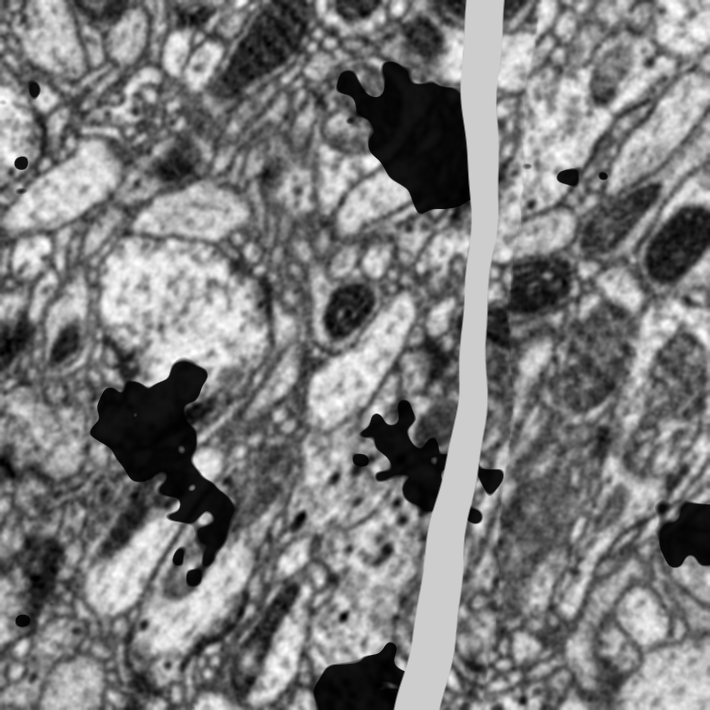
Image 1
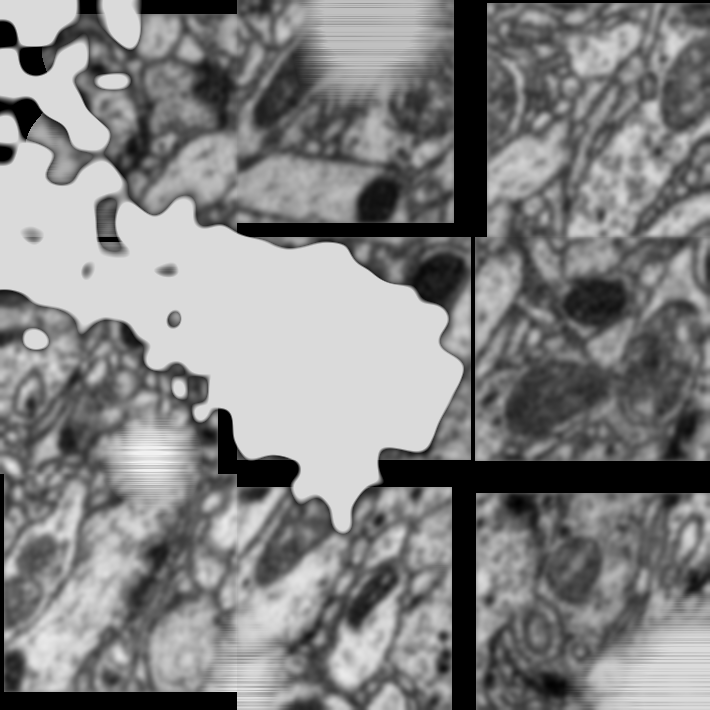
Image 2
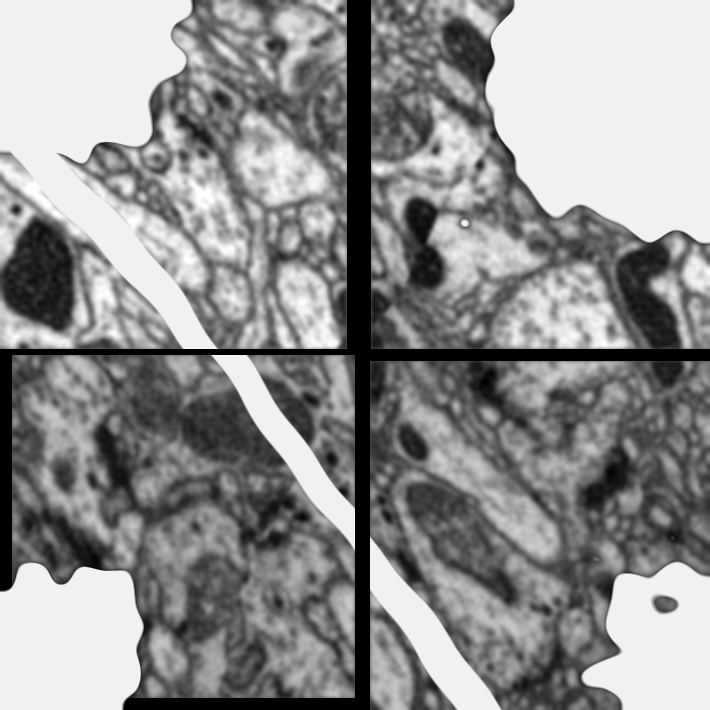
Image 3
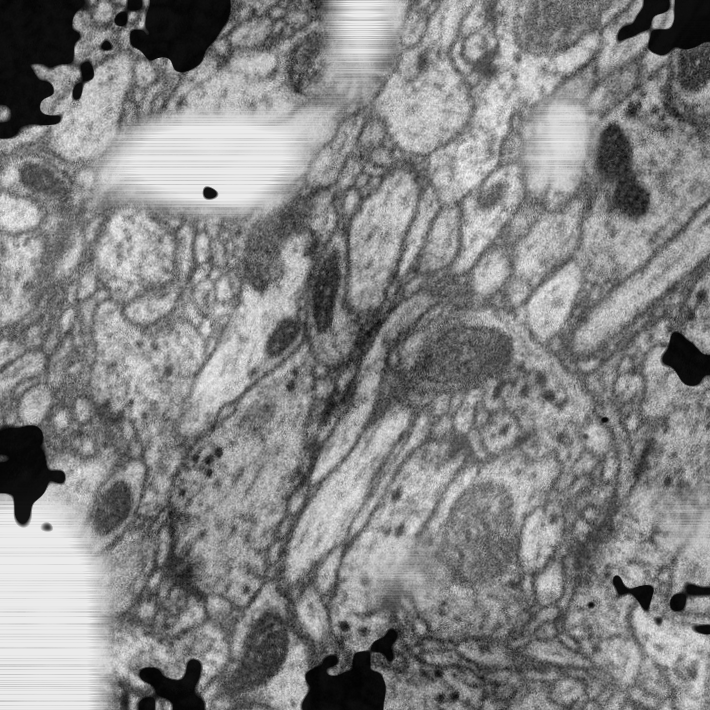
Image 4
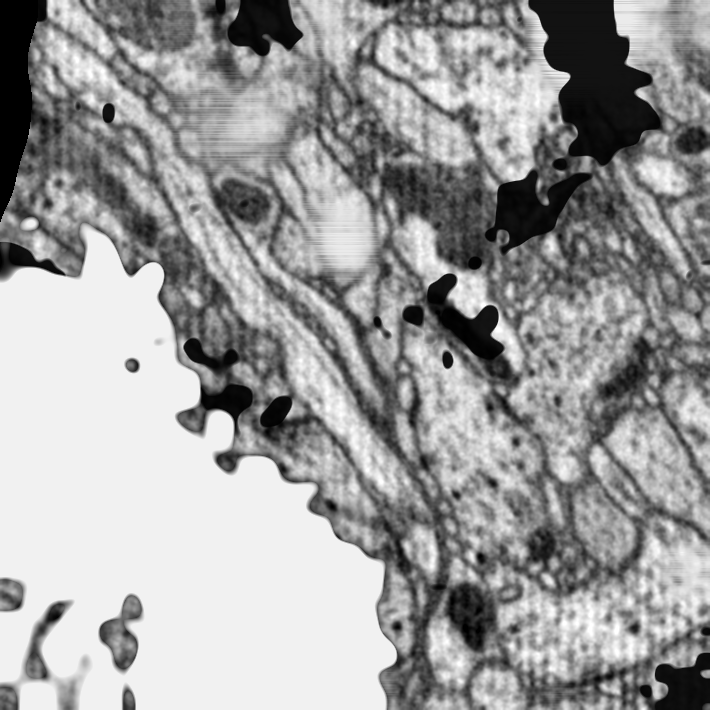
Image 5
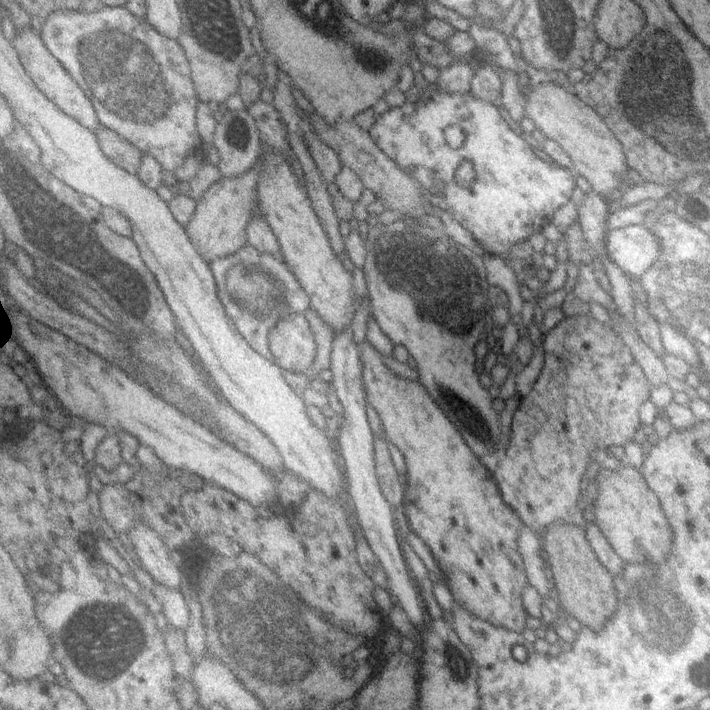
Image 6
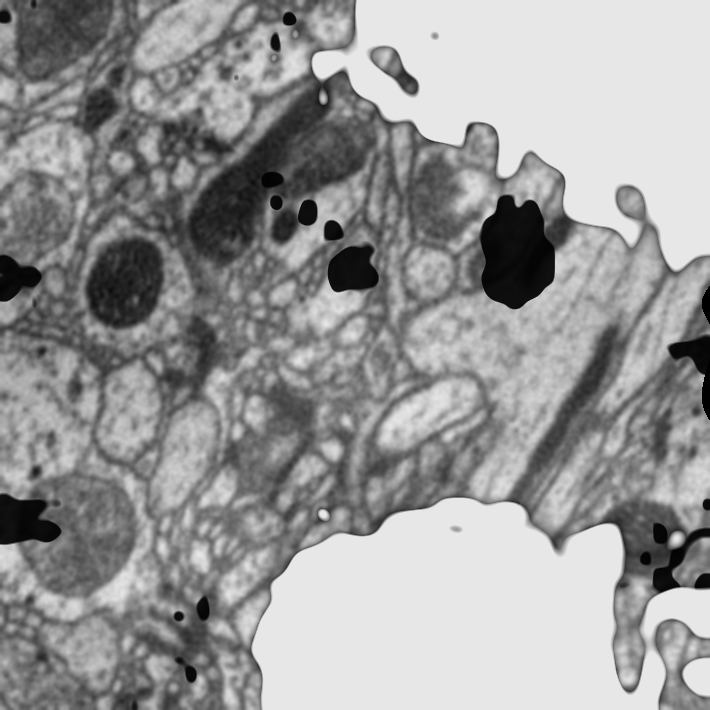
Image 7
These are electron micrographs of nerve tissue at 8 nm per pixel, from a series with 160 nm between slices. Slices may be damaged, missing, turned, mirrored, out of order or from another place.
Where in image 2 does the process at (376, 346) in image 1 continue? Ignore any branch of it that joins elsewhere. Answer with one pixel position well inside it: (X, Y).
(501, 279)

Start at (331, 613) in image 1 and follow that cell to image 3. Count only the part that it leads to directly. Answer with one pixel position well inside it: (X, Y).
(280, 575)

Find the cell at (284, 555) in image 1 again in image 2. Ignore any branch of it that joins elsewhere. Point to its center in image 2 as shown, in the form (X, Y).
(389, 546)

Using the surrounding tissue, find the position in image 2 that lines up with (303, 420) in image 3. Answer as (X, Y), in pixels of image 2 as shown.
(519, 396)

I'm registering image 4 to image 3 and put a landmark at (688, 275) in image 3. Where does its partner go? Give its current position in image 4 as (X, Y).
(14, 216)

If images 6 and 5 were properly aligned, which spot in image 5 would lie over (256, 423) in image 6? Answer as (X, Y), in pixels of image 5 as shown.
(263, 343)

